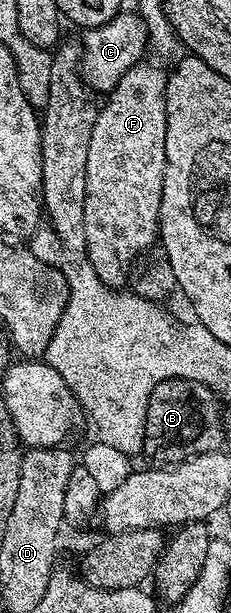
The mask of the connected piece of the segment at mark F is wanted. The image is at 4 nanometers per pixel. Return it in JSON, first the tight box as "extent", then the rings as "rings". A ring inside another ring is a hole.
{"extent":[83,60,168,288],"rings":[[[149,60],[140,61],[107,94],[109,103],[98,109],[95,132],[91,132],[91,148],[87,148],[87,192],[83,204],[83,228],[87,232],[85,254],[99,280],[110,288],[124,287],[130,281],[129,269],[133,261],[152,251],[159,238],[163,176],[167,164],[168,83],[167,70],[152,66]]]}

